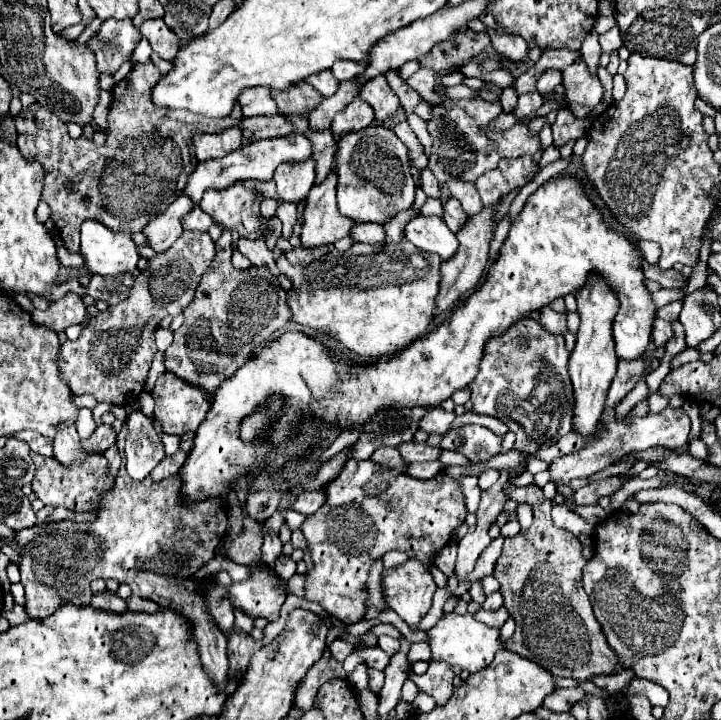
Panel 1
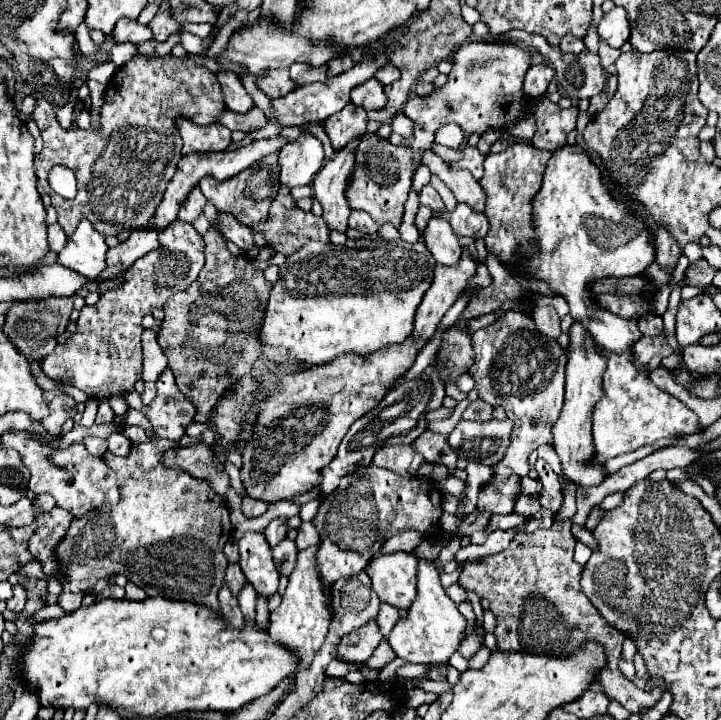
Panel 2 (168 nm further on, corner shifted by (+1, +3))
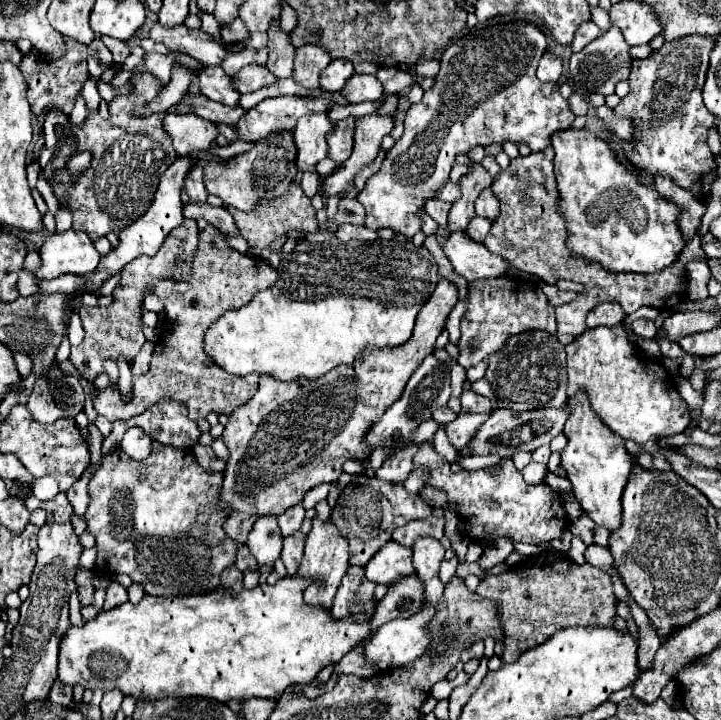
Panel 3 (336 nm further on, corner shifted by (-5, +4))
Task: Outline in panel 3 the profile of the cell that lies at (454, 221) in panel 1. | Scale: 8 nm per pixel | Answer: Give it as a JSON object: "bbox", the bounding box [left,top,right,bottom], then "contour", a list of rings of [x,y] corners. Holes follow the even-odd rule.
{"bbox":[467,217,491,243],"contour":[[[473,217],[473,219],[471,219],[471,225],[467,225],[469,237],[471,237],[473,241],[477,241],[477,243],[483,243],[483,239],[485,239],[487,233],[489,233],[489,229],[491,229],[491,221],[487,221],[487,219],[483,219],[483,217]]]}

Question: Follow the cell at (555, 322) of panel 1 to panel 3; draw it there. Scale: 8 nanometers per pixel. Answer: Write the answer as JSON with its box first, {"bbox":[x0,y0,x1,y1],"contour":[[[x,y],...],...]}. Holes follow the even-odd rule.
{"bbox":[485,147,687,335],"contour":[[[547,147],[543,151],[531,153],[527,157],[511,159],[507,169],[501,169],[501,173],[495,177],[491,185],[493,193],[501,201],[501,213],[493,221],[491,231],[485,239],[485,247],[507,259],[517,269],[531,273],[539,277],[541,281],[559,281],[559,279],[571,279],[585,283],[585,291],[579,299],[575,299],[569,305],[561,305],[555,309],[557,315],[557,333],[571,333],[581,335],[585,329],[585,315],[599,303],[619,303],[623,311],[629,315],[637,311],[641,305],[653,305],[655,297],[669,297],[675,293],[675,281],[681,281],[681,285],[687,283],[687,273],[681,263],[673,263],[671,267],[651,273],[651,275],[635,275],[635,273],[611,273],[605,271],[597,263],[587,263],[583,257],[575,257],[569,253],[565,241],[567,241],[567,229],[565,221],[557,213],[557,185],[553,175],[553,149]]]}

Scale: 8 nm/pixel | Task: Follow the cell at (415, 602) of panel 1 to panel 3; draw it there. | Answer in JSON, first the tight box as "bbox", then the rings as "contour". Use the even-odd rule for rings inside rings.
{"bbox":[365,541,415,585],"contour":[[[395,541],[383,545],[383,549],[379,549],[379,553],[365,567],[365,577],[381,585],[393,585],[395,581],[401,581],[409,575],[415,575],[411,563],[411,549]]]}

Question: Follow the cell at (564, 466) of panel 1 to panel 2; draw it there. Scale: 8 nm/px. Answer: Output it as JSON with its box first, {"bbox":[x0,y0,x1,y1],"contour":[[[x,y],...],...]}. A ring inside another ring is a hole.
{"bbox":[593,348,701,464],"contour":[[[599,348],[599,352],[607,358],[607,368],[603,372],[603,396],[593,408],[593,440],[599,464],[605,464],[613,456],[633,452],[661,438],[693,434],[701,430],[695,412],[691,412],[683,402],[679,402],[671,394],[659,390],[649,380],[649,372],[639,370],[633,364],[631,350],[615,354],[607,352],[605,348]]]}

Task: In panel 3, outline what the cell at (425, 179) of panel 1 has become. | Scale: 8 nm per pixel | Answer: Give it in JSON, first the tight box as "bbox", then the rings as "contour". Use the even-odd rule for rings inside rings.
{"bbox":[425,199,451,227],"contour":[[[431,199],[425,203],[425,211],[439,223],[439,227],[447,227],[449,209],[451,209],[451,203],[445,203],[441,199]]]}

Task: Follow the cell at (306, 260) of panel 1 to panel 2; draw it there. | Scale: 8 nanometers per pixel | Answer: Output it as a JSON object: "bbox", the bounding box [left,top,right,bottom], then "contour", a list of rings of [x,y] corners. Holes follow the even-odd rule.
{"bbox":[249,194,329,256],"contour":[[[281,194],[273,200],[269,218],[249,228],[253,232],[261,232],[265,242],[285,256],[297,252],[309,240],[329,242],[329,228],[325,226],[325,220],[313,216],[311,212],[303,212],[291,196]]]}

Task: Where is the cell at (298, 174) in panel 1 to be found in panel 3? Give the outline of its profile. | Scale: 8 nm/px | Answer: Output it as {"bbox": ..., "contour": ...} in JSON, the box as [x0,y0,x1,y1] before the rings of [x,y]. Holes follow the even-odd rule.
{"bbox":[291,115,333,173],"contour":[[[305,115],[305,117],[301,117],[297,121],[297,127],[291,131],[291,135],[293,135],[293,143],[297,147],[297,169],[299,171],[313,173],[315,167],[317,167],[317,163],[327,157],[329,145],[327,145],[327,139],[325,137],[327,137],[327,133],[331,129],[333,129],[333,125],[329,123],[327,115]]]}

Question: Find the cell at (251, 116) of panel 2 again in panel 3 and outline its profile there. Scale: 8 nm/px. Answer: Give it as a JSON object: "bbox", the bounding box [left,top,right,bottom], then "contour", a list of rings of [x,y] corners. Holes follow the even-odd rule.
{"bbox":[191,97,247,125],"contour":[[[197,97],[195,101],[191,101],[193,105],[193,113],[213,121],[213,123],[227,123],[227,125],[235,125],[235,121],[239,121],[239,117],[243,117],[243,113],[247,113],[247,109],[243,107],[227,107],[227,105],[219,105],[207,97]]]}

